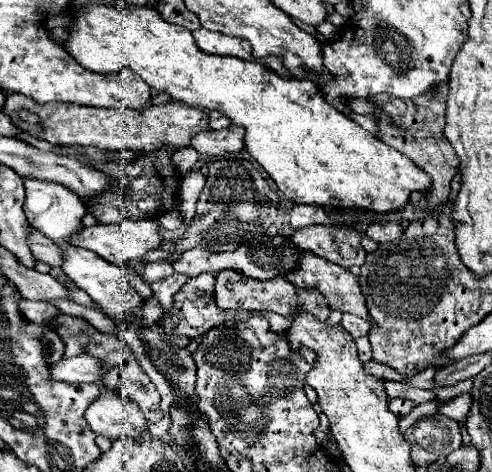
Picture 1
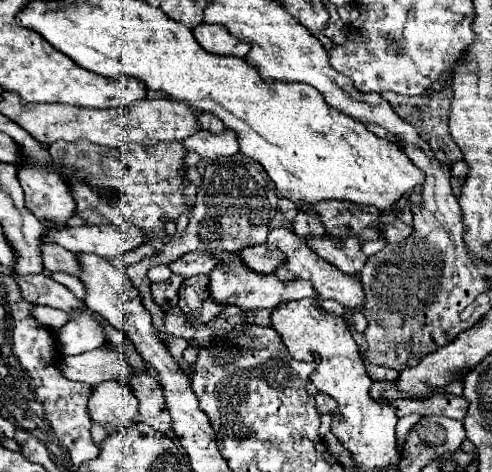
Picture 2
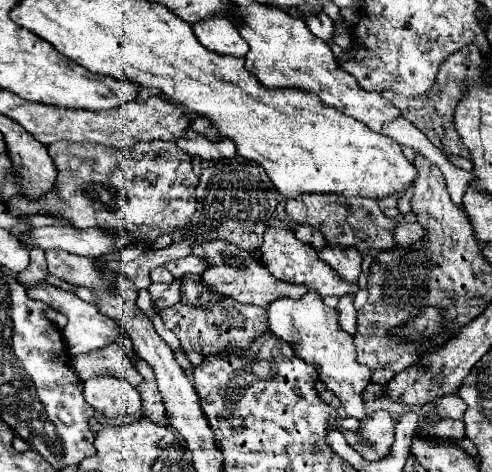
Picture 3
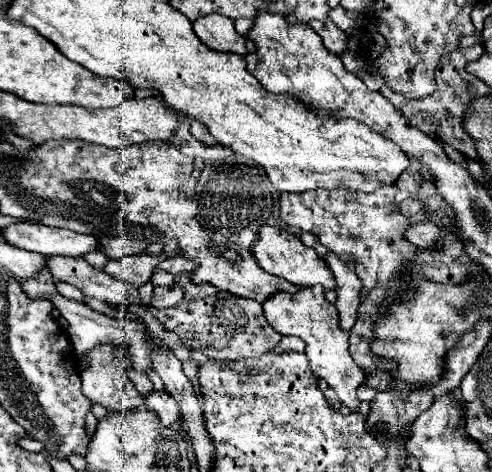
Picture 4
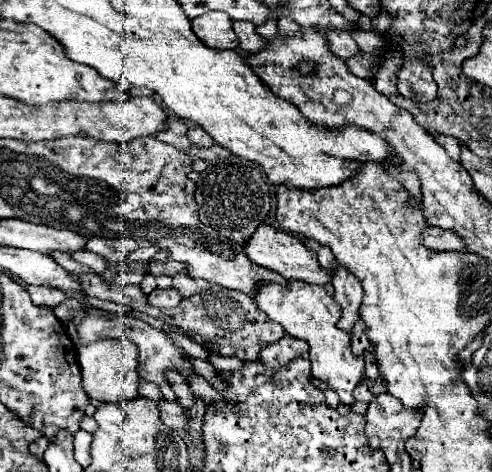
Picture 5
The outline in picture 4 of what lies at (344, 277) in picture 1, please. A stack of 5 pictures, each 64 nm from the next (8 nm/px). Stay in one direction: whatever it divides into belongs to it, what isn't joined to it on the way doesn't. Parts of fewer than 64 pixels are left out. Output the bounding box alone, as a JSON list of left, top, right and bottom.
[252,226,334,290]

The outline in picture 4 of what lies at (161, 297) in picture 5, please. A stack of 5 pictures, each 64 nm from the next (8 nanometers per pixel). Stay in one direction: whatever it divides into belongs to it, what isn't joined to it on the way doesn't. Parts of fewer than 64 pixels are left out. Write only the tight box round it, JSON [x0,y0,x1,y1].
[152,286,184,308]

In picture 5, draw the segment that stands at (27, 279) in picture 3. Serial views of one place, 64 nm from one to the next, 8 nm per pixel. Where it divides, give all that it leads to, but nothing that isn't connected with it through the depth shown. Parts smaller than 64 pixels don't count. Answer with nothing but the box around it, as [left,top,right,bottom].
[26,286,66,308]

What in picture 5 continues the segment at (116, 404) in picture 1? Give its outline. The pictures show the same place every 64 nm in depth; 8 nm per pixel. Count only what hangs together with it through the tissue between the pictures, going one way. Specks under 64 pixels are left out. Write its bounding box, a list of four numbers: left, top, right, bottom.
[76,338,140,402]

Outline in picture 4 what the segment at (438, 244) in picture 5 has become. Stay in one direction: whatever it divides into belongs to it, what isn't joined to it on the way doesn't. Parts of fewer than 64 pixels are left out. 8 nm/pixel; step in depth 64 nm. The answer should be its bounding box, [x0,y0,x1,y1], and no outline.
[406,222,440,248]

